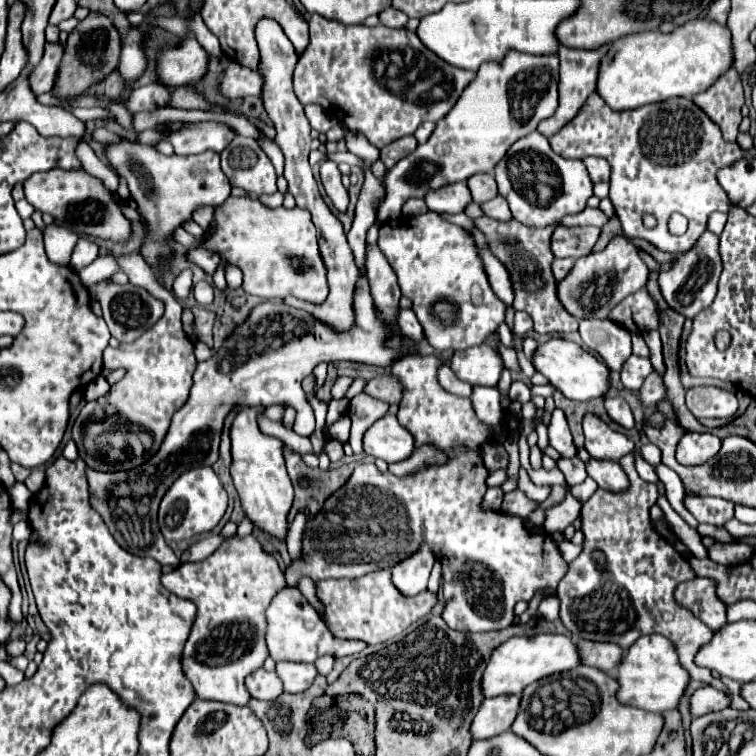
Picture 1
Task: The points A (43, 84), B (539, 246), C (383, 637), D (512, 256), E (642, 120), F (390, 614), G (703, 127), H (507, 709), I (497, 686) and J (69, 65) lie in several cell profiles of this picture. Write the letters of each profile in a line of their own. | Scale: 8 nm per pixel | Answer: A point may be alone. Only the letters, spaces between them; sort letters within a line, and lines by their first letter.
A
B D
C F
E G
H
I
J

